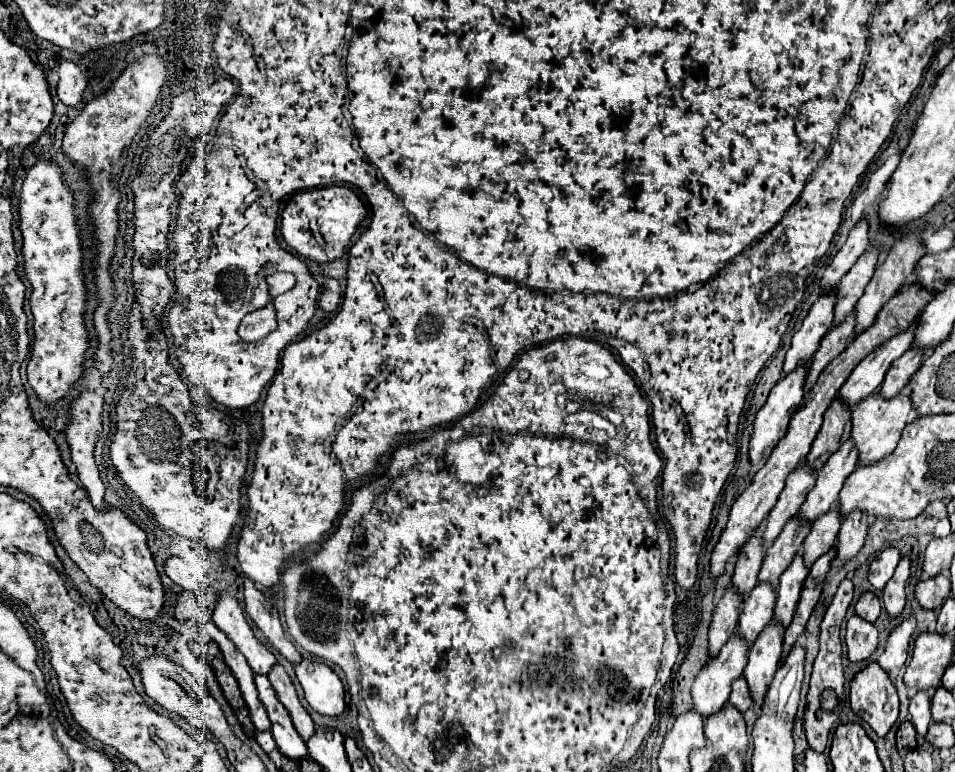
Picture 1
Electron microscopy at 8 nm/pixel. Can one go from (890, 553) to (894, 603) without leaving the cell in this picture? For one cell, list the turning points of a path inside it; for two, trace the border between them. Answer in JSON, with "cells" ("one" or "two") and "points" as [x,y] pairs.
{"cells":"two","points":[[883,591],[890,578],[894,575],[901,557]]}

